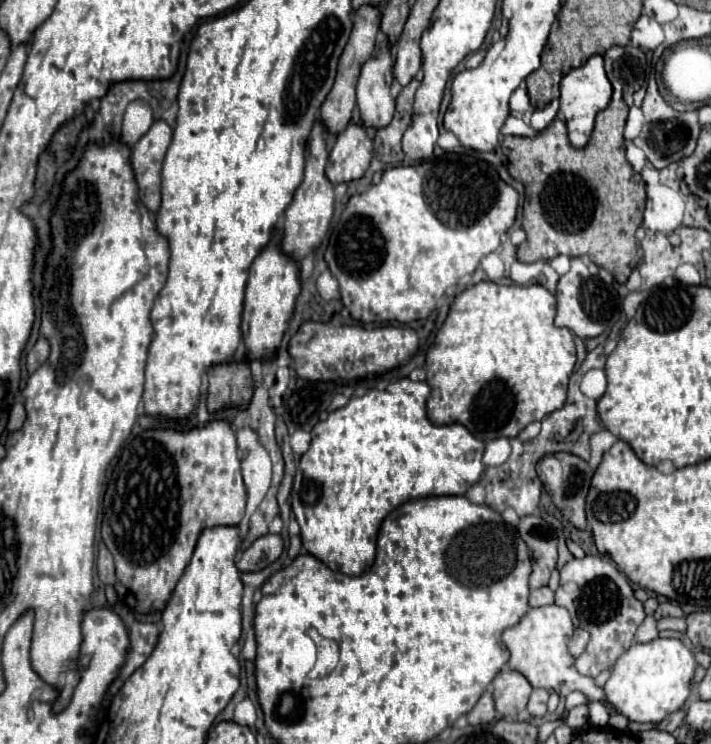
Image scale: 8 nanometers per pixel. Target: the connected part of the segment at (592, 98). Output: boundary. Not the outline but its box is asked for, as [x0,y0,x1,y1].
[559,54,613,148]

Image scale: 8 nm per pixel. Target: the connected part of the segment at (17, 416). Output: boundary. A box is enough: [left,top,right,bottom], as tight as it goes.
[7,402,27,432]

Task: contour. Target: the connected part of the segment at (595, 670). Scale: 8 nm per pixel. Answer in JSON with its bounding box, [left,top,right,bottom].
[555,556,645,678]

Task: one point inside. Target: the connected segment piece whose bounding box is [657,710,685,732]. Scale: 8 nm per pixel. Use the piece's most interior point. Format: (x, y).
(674, 720)

